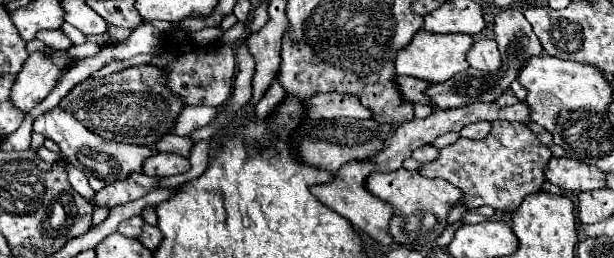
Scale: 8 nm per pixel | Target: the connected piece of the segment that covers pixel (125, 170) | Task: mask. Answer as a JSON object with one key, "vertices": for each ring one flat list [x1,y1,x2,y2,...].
{"vertices":[[60,106,48,110,44,114,44,118,46,118,44,136,48,136,50,140,54,140,60,146,60,156,66,158,78,170,82,170,86,176,96,176,96,178,104,180,106,184,124,180,132,172,142,172,144,160,148,156,152,156,152,150,148,146,132,146,132,144,124,144,124,142,116,142,116,140,104,140,104,138,92,134,78,120,74,120,74,116,70,112,62,110]]}

